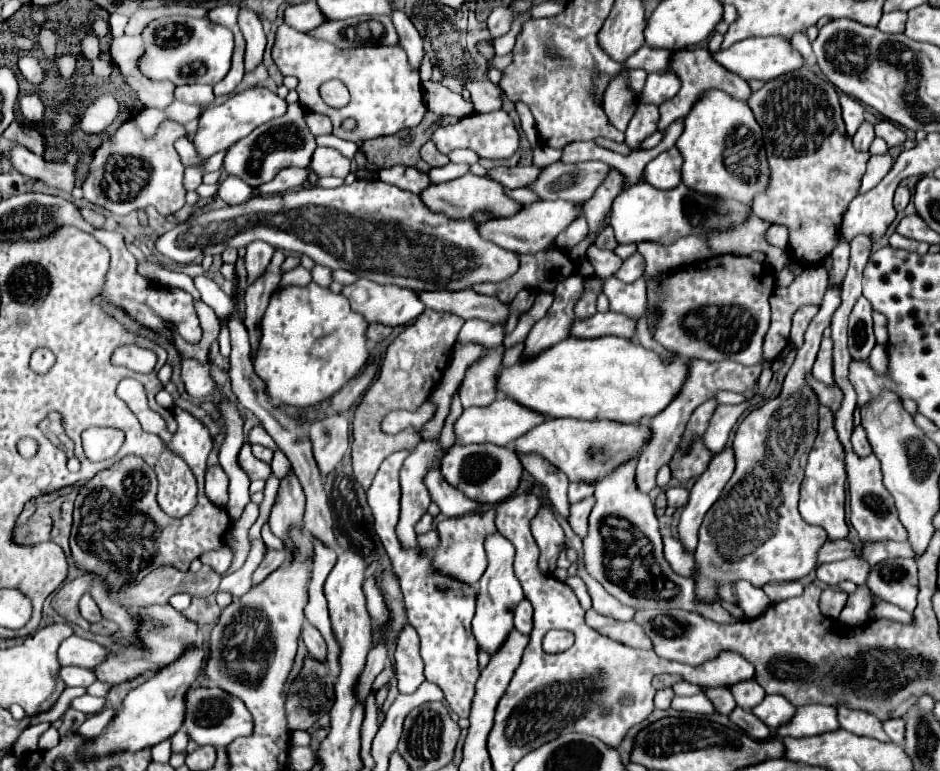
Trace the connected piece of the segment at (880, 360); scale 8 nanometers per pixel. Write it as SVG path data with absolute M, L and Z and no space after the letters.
M876 344L870 353L868 360L878 374L886 373L888 368L888 354L885 346Z

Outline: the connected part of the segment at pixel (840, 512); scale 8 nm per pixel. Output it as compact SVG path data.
M819 408L819 428L815 444L809 452L809 462L805 468L805 480L801 484L801 500L799 512L805 522L825 528L831 540L845 538L849 528L845 524L845 464L843 464L843 446L837 440L837 432L833 428L833 412L829 408Z

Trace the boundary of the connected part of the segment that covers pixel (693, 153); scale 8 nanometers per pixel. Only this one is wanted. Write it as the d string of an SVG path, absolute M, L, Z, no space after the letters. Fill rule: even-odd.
M709 90L705 92L705 96L701 96L701 100L693 106L693 110L685 116L685 130L681 134L681 138L677 140L677 148L683 154L683 180L687 188L693 188L695 192L713 196L715 200L739 200L741 204L745 204L747 208L751 208L751 202L755 198L755 194L763 192L769 186L769 164L765 158L765 150L763 150L763 134L761 134L761 126L757 124L757 120L753 118L751 108L741 102L731 98L729 94L721 92L721 90ZM739 126L745 128L757 128L757 146L759 146L759 176L755 182L745 182L741 178L735 178L729 170L725 170L725 162L723 162L723 152L725 152L725 138L737 130Z

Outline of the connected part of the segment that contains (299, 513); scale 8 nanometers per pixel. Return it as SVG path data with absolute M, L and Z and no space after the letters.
M289 470L287 476L281 478L277 498L271 508L269 524L271 524L273 534L279 536L281 540L285 540L291 524L303 526L303 510L305 510L303 488L301 488L295 472Z

